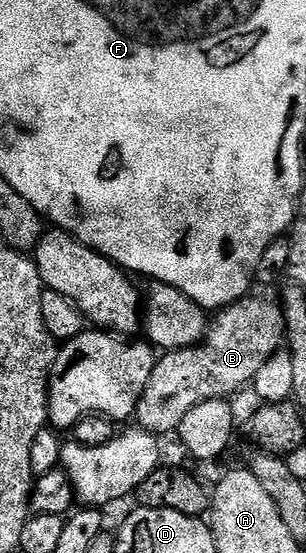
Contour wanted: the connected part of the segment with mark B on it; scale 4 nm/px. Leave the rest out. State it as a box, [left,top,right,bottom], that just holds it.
[135,296,286,436]

